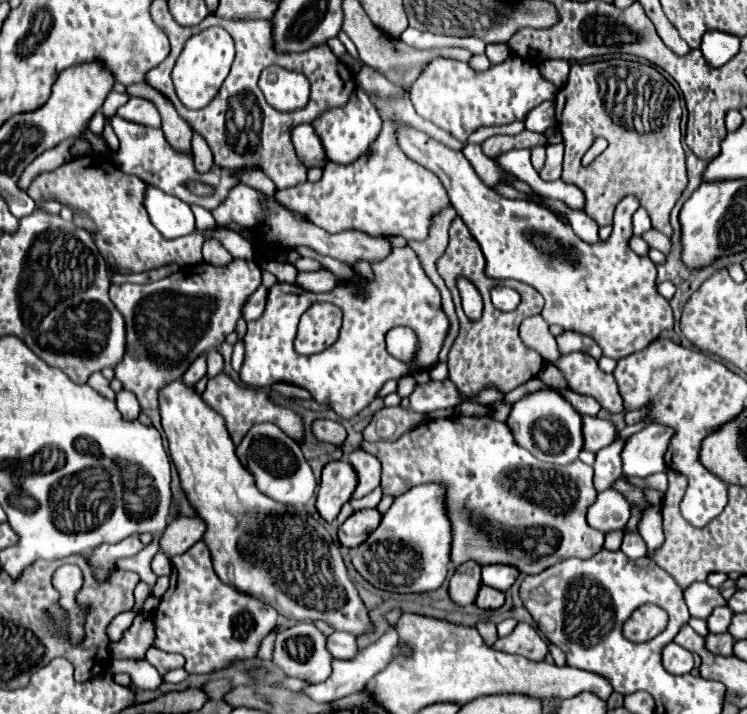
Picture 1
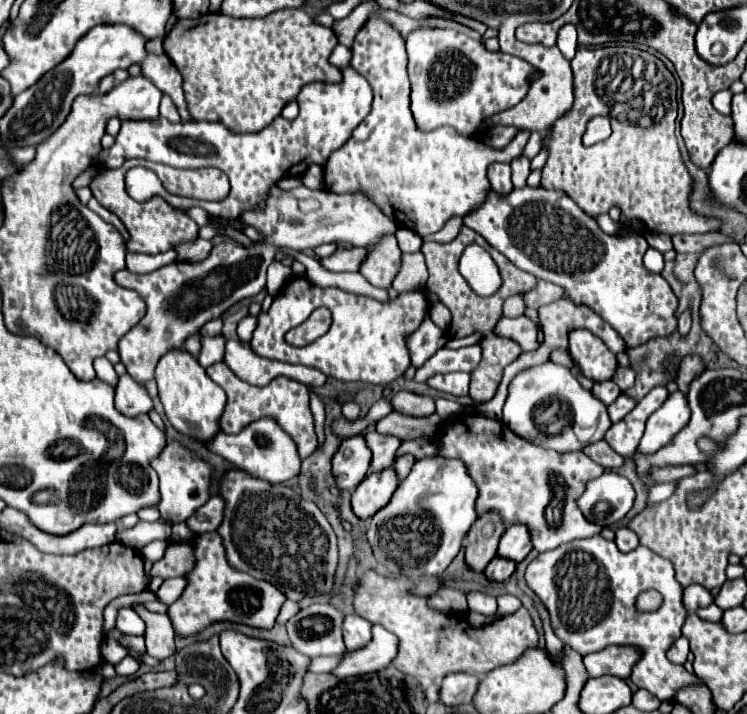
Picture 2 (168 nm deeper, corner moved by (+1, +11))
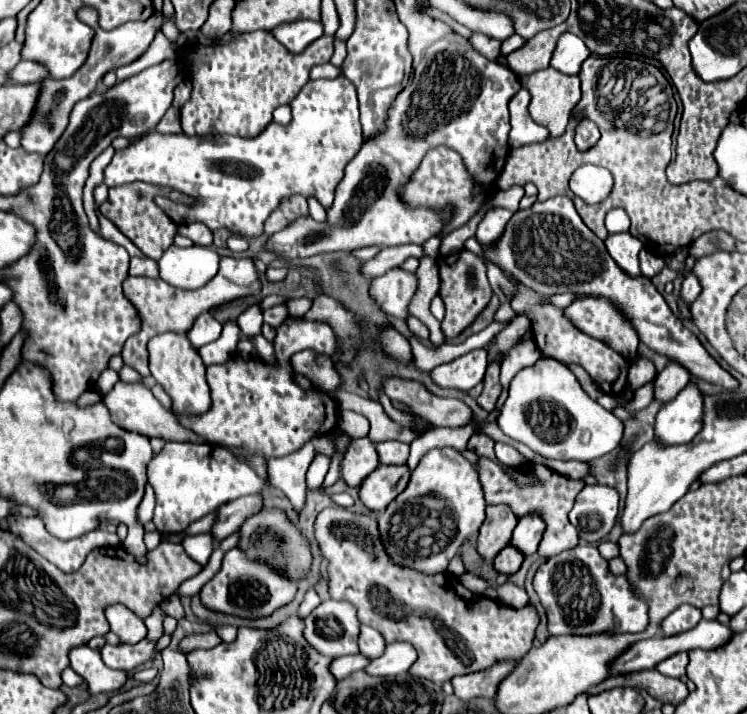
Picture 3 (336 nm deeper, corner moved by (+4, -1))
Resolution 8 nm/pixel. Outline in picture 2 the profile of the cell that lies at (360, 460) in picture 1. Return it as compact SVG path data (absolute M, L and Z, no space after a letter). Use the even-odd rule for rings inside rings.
M365 432L363 436L367 440L367 448L373 454L369 472L381 472L383 468L387 468L395 462L395 452L401 444L399 438L385 436L385 434L379 434L379 432Z

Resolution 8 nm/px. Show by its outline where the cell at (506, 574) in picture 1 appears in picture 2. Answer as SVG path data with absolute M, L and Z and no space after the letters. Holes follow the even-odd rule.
M511 526L505 530L505 534L499 540L497 554L507 556L507 560L521 562L531 552L531 540L525 526Z

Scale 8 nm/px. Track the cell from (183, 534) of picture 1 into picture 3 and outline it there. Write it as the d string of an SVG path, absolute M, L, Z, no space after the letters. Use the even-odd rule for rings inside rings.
M260 494L244 496L244 498L238 498L238 500L232 500L230 504L224 504L218 510L218 520L212 528L212 536L218 542L224 540L232 532L236 532L240 528L240 524L244 520L248 520L248 516L254 516L262 508L264 508L264 498Z

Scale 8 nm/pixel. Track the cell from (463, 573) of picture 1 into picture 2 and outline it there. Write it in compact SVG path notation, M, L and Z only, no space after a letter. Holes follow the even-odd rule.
M485 514L473 524L473 528L467 532L469 544L465 546L465 564L469 570L481 572L491 562L503 532L505 526L495 514Z

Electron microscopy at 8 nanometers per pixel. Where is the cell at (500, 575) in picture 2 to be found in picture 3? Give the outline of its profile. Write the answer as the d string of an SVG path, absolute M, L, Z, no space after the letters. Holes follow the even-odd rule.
M508 544L494 558L494 568L500 574L514 574L514 572L518 572L518 568L520 568L522 562L524 562L524 554L520 550L516 550L512 544Z

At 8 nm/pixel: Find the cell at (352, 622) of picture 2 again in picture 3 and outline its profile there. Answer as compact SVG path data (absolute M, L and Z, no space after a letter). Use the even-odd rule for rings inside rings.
M362 626L360 628L358 644L360 644L360 652L364 656L368 656L370 660L380 656L384 652L384 648L386 648L384 636L380 636L380 632L376 632L376 628L370 628L370 626Z

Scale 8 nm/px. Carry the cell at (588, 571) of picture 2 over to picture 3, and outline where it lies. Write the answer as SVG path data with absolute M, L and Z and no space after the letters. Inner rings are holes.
M580 544L572 550L564 550L554 558L548 558L534 576L534 588L548 614L548 630L552 636L560 634L598 634L598 632L642 632L648 626L648 606L642 598L636 598L630 590L626 576L614 576L608 570L608 562L600 556L594 544Z

